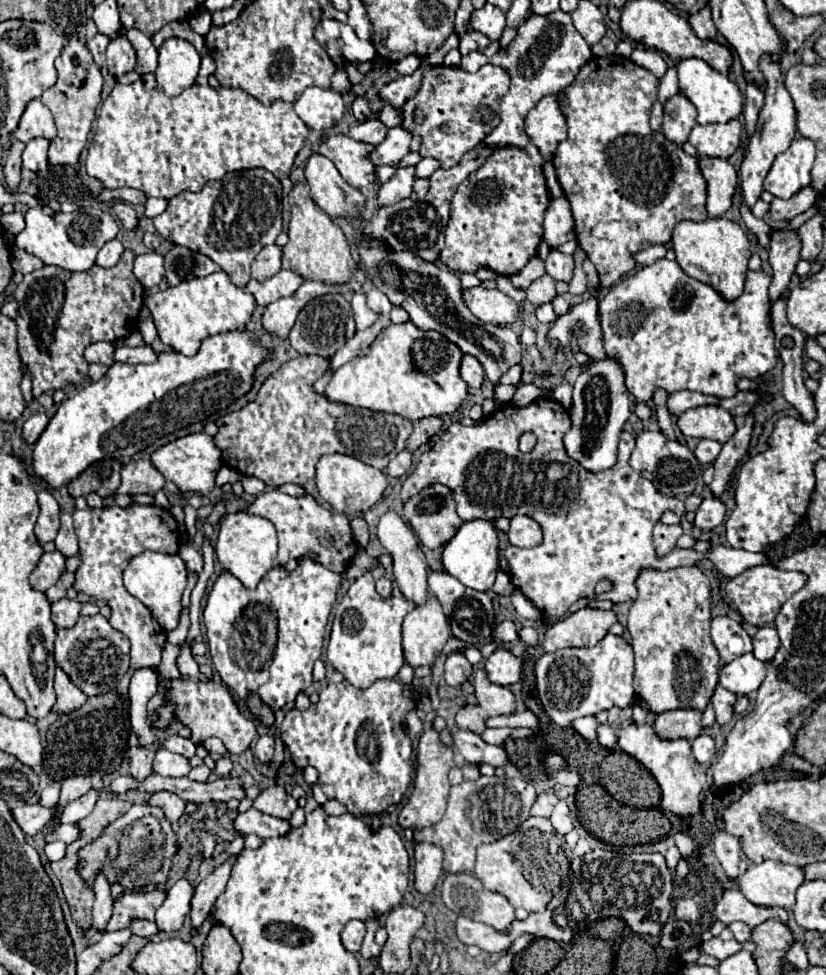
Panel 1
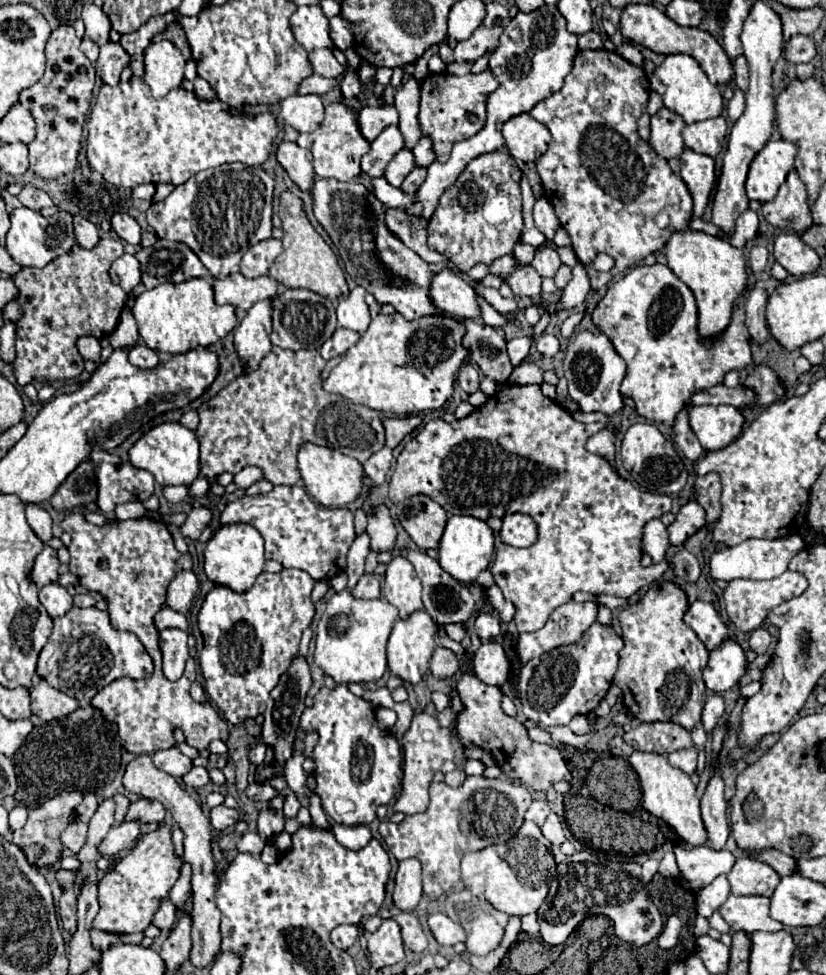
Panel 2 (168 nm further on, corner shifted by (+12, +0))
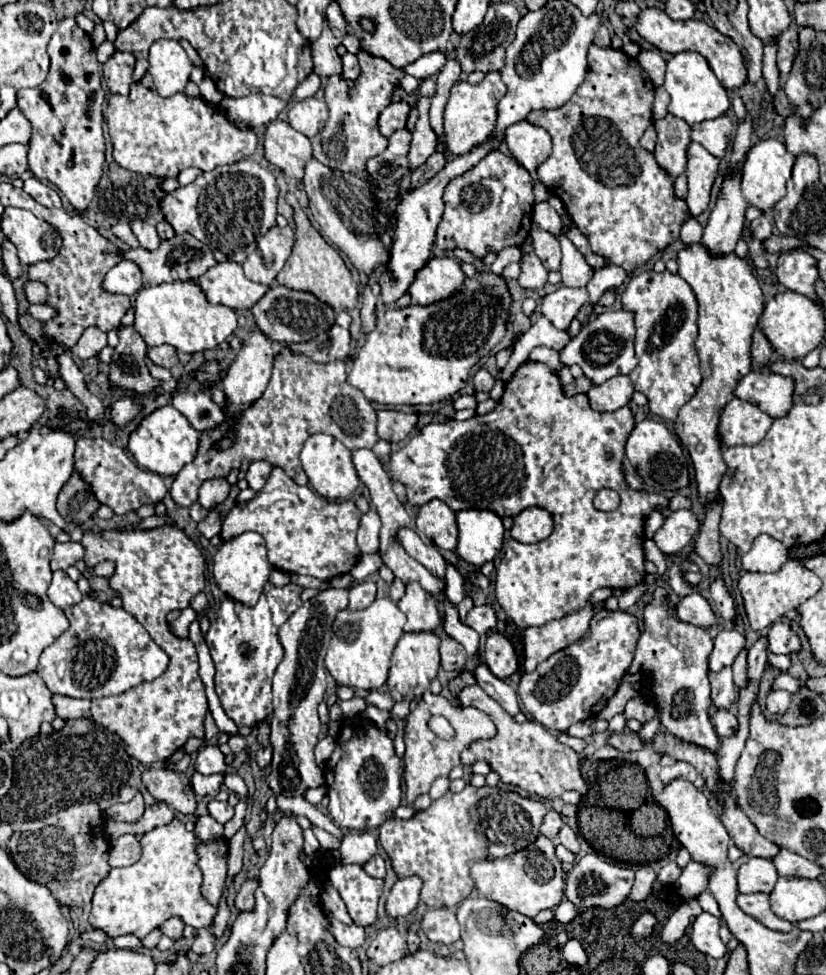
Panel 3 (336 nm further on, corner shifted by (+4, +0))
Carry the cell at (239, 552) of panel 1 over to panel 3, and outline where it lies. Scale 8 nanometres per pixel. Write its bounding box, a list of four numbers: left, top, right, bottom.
[214,531,272,607]

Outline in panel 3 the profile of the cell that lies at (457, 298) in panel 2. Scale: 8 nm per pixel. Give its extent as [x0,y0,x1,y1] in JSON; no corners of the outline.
[408,255,464,305]

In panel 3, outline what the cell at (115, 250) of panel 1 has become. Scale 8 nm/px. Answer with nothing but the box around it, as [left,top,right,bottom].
[18,19,106,213]

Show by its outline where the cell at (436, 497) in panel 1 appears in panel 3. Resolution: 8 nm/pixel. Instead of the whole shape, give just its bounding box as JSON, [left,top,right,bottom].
[416,499,458,551]

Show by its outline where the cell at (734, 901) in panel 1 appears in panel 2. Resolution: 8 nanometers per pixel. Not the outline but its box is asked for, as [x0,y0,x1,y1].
[720,895,784,933]

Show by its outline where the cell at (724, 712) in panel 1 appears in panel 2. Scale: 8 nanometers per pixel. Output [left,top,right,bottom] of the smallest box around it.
[702,693,724,733]

